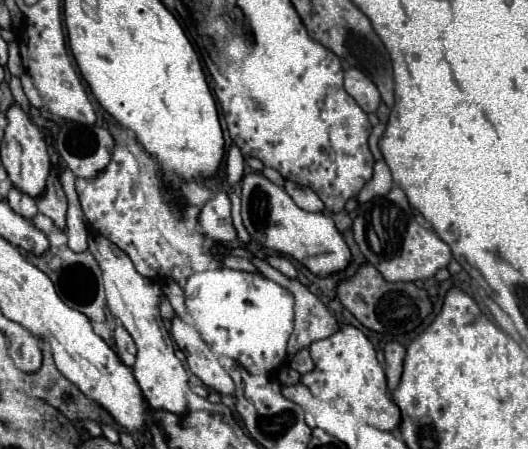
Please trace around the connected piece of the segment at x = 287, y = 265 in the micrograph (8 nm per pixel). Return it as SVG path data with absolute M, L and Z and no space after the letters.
M275 254L275 256L267 256L267 262L269 262L273 268L281 270L285 276L289 276L289 278L297 278L295 266L293 266L285 256L279 256L279 254Z

